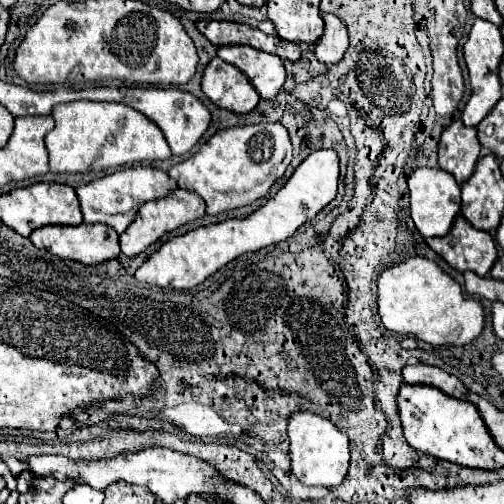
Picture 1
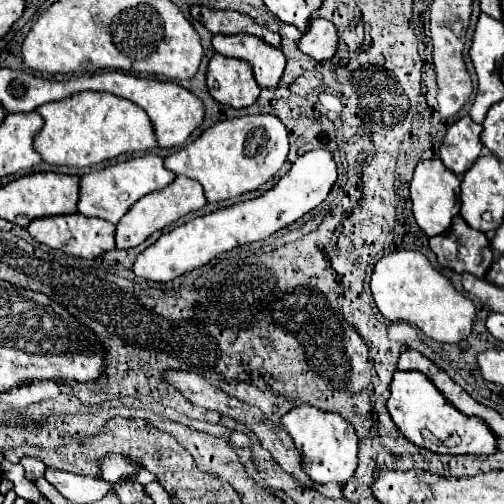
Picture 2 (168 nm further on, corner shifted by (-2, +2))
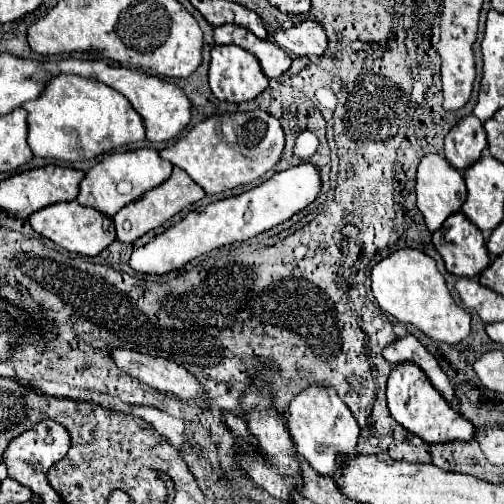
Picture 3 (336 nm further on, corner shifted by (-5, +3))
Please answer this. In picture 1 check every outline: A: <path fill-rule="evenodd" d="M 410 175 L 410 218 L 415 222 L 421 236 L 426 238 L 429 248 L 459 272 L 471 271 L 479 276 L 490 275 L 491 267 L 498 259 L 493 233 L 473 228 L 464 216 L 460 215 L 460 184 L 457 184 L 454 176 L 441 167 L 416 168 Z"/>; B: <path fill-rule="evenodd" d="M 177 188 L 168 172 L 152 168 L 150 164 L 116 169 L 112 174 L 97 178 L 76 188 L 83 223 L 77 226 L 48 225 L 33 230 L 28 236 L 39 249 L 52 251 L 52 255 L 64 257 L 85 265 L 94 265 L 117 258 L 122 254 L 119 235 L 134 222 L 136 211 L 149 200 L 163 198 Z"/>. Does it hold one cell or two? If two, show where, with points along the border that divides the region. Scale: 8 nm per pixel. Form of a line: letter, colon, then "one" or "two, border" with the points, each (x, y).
A: two, border (459, 215), (454, 218), (452, 226), (444, 235), (426, 238)
B: two, border (83, 223), (104, 223), (118, 235)

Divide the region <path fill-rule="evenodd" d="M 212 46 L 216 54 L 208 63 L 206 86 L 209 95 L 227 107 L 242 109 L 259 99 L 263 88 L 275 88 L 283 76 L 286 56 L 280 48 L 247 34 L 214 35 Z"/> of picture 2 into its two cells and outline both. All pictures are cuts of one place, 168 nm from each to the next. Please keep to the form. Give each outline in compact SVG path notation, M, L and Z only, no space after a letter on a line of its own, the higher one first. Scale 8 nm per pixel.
M247 34L214 35L212 46L216 53L249 63L255 81L263 88L275 88L283 76L286 56L280 48Z
M216 53L208 64L206 86L214 100L236 109L257 102L262 89L249 63Z

